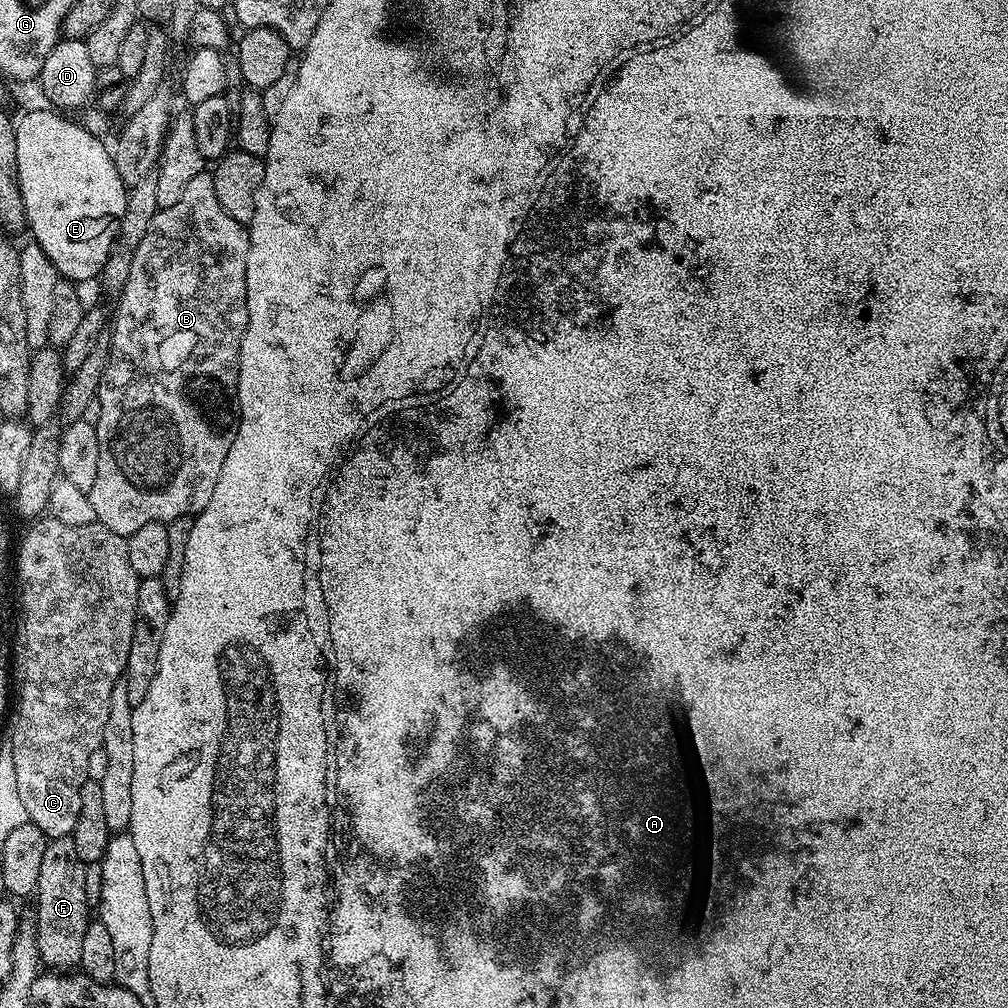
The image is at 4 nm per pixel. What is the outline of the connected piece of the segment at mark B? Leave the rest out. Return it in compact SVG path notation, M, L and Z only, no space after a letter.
M211 171L199 172L182 190L182 198L174 202L174 206L159 209L150 220L150 226L143 235L142 242L134 251L130 265L130 276L118 293L120 305L116 308L116 316L111 317L110 327L113 342L110 346L109 362L102 374L101 385L98 386L95 403L100 409L101 417L96 424L98 434L98 478L94 486L87 492L90 506L94 506L96 523L114 530L114 534L127 538L134 530L148 525L150 522L168 524L183 516L195 517L202 511L206 502L214 498L214 486L218 486L218 474L222 474L222 462L226 462L226 454L230 454L232 440L236 436L238 423L238 405L236 403L236 387L238 386L238 370L240 369L240 347L244 331L248 325L248 307L246 306L246 258L248 257L248 228L239 224L226 210L222 210L222 202L218 202L218 194L214 194L214 182Z

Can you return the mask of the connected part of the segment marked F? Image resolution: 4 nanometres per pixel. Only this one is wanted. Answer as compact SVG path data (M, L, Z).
M59 836L49 839L34 893L35 899L38 898L34 927L41 963L55 971L75 969L81 960L82 941L90 923L85 870L86 867L78 858L71 837Z

